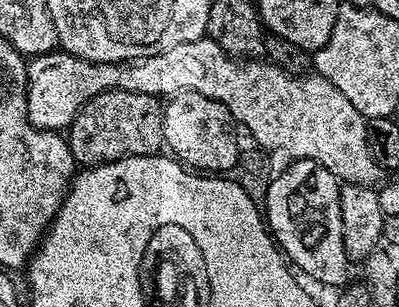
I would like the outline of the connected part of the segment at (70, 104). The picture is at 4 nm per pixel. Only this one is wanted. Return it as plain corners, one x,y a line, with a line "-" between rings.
210,39
195,40
194,42
182,42
182,46
170,46
170,50
162,50
162,54
150,54
146,58
134,58
126,62
90,62
78,58
74,54
63,50
53,50
42,54
41,56
31,57
27,61
28,65
28,120
35,128
46,128
49,130
64,130
71,124
73,118
78,114
78,110
82,110
82,106
86,106
86,102
90,102
90,98
94,98
103,92
110,90
130,90
130,94
150,94
151,96
159,96
161,98
171,98
178,95
179,92
197,92
198,94
206,94
206,98
214,98
218,102
222,102
222,106
226,106
226,110
230,110
233,121
237,125
248,127
248,132
261,144
264,148
269,148
272,152
285,152
288,158
298,160
313,160
322,166
326,166
326,170
330,170
330,174
334,174
337,180
345,184
370,184
375,185
382,175
380,163
374,158
374,154
370,150
370,142
368,141
368,125
366,118
358,110
354,110
354,106
350,106
350,102
346,98
346,94
342,94
342,90
338,90
338,86
334,86
330,82
326,82
326,78
315,74
309,76
291,76
288,72
283,72
276,64
263,64
260,58
237,58
228,55
222,50
222,46
218,42

